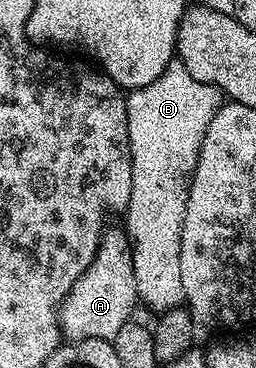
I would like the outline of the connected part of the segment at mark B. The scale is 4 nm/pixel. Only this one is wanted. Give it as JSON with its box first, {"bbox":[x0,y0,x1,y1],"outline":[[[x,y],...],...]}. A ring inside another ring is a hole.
{"bbox":[125,60,225,312],"outline":[[[172,60],[167,70],[153,84],[130,91],[126,95],[127,123],[129,124],[129,148],[131,149],[131,167],[133,168],[133,192],[129,192],[129,204],[125,211],[127,227],[125,233],[131,242],[133,276],[137,280],[138,301],[152,306],[155,312],[173,310],[184,305],[181,284],[181,228],[185,220],[187,207],[187,188],[189,185],[186,172],[194,171],[203,143],[209,120],[219,111],[225,98],[215,86],[201,80],[193,80],[182,62]]]}

